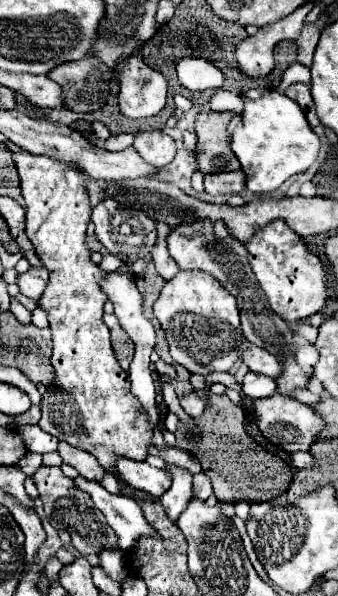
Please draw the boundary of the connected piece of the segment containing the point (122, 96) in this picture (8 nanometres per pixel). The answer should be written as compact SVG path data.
M138 43L130 55L122 57L114 73L118 75L118 107L126 117L152 117L166 103L166 79L150 69L142 57L144 43Z

